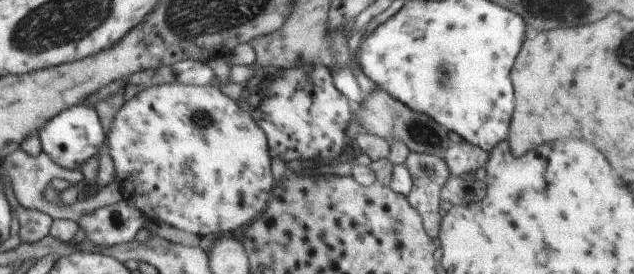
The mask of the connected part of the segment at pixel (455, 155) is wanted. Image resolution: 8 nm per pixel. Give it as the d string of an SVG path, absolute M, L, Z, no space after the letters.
M463 140L449 146L444 161L451 174L465 176L471 171L478 171L480 167L484 168L490 156L490 152Z

